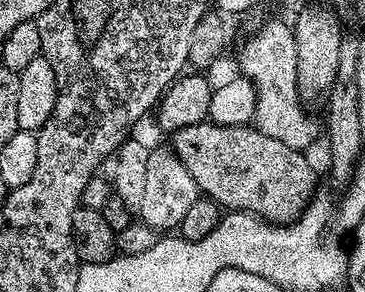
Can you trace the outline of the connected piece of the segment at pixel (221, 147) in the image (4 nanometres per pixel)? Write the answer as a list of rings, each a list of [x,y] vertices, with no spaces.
[[[207,120],[195,127],[183,127],[172,134],[171,141],[173,154],[181,160],[183,167],[187,167],[187,171],[191,171],[191,179],[195,179],[198,190],[217,202],[222,210],[256,213],[270,225],[292,225],[309,208],[310,201],[318,192],[317,173],[309,166],[306,154],[295,147],[287,147],[287,143],[279,143],[279,139],[271,139],[271,135],[263,135],[263,131],[252,124],[214,125]]]

